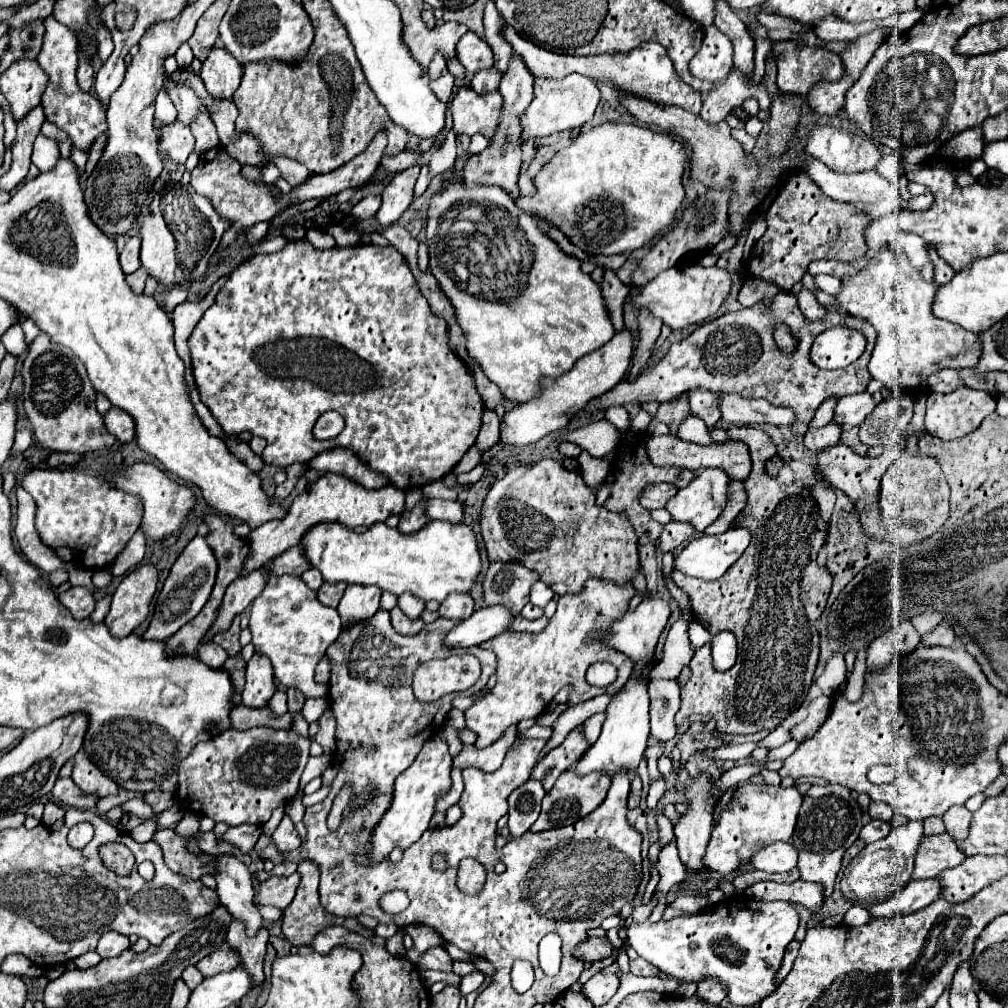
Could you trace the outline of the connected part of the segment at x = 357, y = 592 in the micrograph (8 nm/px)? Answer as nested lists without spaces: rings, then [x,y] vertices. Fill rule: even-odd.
[[[348,584],[338,604],[342,626],[348,626],[348,622],[356,622],[356,618],[370,618],[380,608],[380,596],[382,590],[378,586]]]

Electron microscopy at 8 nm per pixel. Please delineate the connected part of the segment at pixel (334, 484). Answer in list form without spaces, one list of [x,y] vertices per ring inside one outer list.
[[[324,474],[316,484],[312,484],[308,492],[296,496],[288,514],[282,520],[270,520],[252,530],[252,534],[248,536],[252,546],[252,558],[248,558],[248,566],[244,566],[244,574],[268,564],[284,550],[300,544],[300,538],[306,534],[306,530],[316,526],[316,522],[340,522],[348,528],[370,526],[372,522],[384,522],[388,516],[400,514],[402,510],[404,510],[404,492],[396,490],[392,484],[380,490],[366,490],[344,476]]]

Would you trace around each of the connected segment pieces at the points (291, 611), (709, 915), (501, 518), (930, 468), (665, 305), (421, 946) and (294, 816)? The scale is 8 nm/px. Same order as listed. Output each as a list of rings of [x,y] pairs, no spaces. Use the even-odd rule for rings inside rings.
[[[270,576],[262,594],[252,602],[250,632],[256,652],[270,658],[276,678],[286,688],[298,688],[306,698],[328,698],[328,684],[314,680],[314,668],[340,630],[338,612],[320,604],[316,592],[298,576]]]
[[[742,896],[740,900],[718,902],[716,908],[710,908],[708,912],[700,912],[700,914],[660,920],[656,924],[652,924],[650,920],[642,924],[632,922],[628,928],[628,940],[640,958],[660,968],[664,974],[682,982],[702,982],[704,978],[718,978],[732,1004],[748,1006],[748,1004],[758,1004],[776,988],[774,976],[782,964],[784,950],[788,942],[794,938],[796,930],[798,930],[798,912],[794,910],[792,904],[778,902],[778,900],[764,902],[764,900]]]
[[[544,458],[530,466],[514,468],[504,478],[494,482],[482,504],[480,526],[490,562],[520,562],[526,568],[536,570],[542,582],[548,584],[558,596],[582,592],[584,582],[590,578],[600,578],[624,586],[630,584],[640,570],[638,536],[628,514],[598,506],[596,494],[584,482],[582,474],[570,472],[562,466],[562,462],[550,458]]]
[[[902,456],[894,460],[882,476],[880,484],[880,516],[882,522],[902,542],[920,542],[934,534],[948,518],[948,496],[950,488],[946,478],[932,456]]]
[[[688,266],[684,270],[670,268],[660,272],[652,282],[648,282],[640,292],[636,292],[634,306],[648,308],[654,316],[662,318],[662,322],[672,330],[684,330],[692,324],[702,324],[710,316],[714,316],[728,298],[728,294],[734,290],[734,286],[740,286],[742,282],[744,268],[734,272],[718,266]]]
[[[408,926],[408,928],[406,928],[406,934],[410,934],[410,936],[414,938],[414,948],[406,952],[406,956],[410,956],[414,962],[416,962],[416,958],[418,958],[424,950],[428,950],[428,948],[432,948],[432,946],[444,944],[442,936],[440,936],[436,930],[428,928],[428,926]]]
[[[294,798],[294,800],[286,806],[286,814],[290,816],[290,820],[292,820],[294,824],[298,824],[298,822],[302,820],[302,816],[304,816],[304,806],[302,806],[300,798]]]

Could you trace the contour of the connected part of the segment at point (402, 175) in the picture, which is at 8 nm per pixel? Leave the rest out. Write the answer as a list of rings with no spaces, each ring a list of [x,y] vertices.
[[[414,166],[414,168],[408,168],[408,170],[398,172],[386,184],[384,192],[380,194],[380,198],[382,198],[380,210],[374,216],[376,222],[382,228],[392,226],[394,222],[398,222],[398,218],[408,210],[408,206],[414,200],[414,184],[418,180],[418,174],[420,174],[420,168]]]

